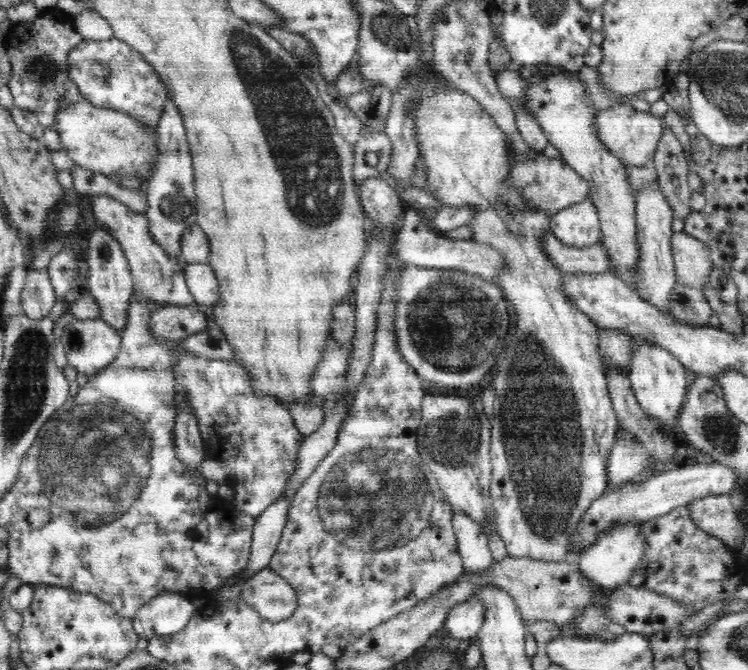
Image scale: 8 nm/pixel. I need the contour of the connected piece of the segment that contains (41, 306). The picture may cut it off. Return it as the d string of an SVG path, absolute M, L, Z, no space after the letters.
M28 268L26 284L22 290L22 310L31 319L43 319L50 314L59 300L50 282L48 271Z

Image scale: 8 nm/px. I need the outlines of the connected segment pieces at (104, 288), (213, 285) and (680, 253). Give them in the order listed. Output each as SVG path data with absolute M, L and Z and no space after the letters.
M95 223L93 225L87 233L88 249L82 259L84 288L89 291L98 303L99 317L114 330L121 333L126 328L128 304L130 304L132 290L135 290L133 274L120 243L116 242L116 239L111 234L108 234L105 228Z
M187 264L184 269L189 291L194 295L197 304L216 306L220 299L218 279L209 264Z
M682 231L672 235L671 252L678 285L683 291L702 292L713 267L709 248Z

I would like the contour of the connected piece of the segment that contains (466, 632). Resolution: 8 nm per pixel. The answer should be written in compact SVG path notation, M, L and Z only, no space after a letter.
M472 597L450 610L443 627L452 638L466 641L476 638L484 622L485 605Z

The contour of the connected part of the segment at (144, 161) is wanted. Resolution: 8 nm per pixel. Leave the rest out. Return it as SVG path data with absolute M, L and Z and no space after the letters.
M84 100L67 106L58 112L56 127L61 148L76 165L94 173L112 176L120 173L124 177L144 177L149 180L157 159L157 131L144 127L138 119L116 110L94 106Z

